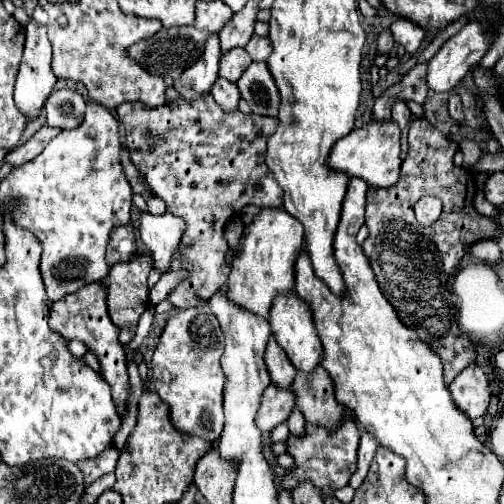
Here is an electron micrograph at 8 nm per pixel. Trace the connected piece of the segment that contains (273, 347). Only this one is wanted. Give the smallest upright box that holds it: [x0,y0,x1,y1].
[266,337,296,389]

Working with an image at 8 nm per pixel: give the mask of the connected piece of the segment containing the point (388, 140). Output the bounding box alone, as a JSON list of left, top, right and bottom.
[328,121,400,187]

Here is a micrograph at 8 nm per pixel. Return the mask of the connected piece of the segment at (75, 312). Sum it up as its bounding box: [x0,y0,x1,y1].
[50,285,130,417]

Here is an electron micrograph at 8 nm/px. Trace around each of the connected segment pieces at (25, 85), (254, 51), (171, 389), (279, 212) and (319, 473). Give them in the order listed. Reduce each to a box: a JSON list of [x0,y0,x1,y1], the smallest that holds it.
[[14,19,58,121],[246,35,272,61],[148,305,224,441],[228,209,304,319],[282,419,360,497]]

